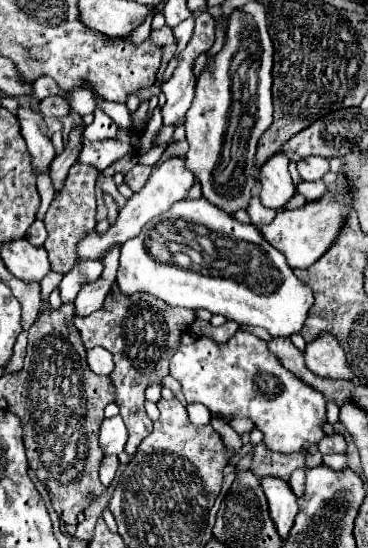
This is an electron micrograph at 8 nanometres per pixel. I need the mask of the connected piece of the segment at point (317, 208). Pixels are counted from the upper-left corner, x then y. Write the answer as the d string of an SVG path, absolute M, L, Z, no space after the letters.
M344 181L338 183L338 195L340 195L340 201L336 201L330 195L324 195L322 199L310 201L300 209L278 211L272 223L258 225L258 231L262 233L264 239L268 239L272 247L276 247L280 253L286 255L288 265L292 269L310 267L312 263L316 263L316 259L320 259L320 255L324 255L324 251L328 251L328 247L332 245L332 239L336 239L336 231L340 231L340 223L344 223L344 215L350 209L350 193Z

